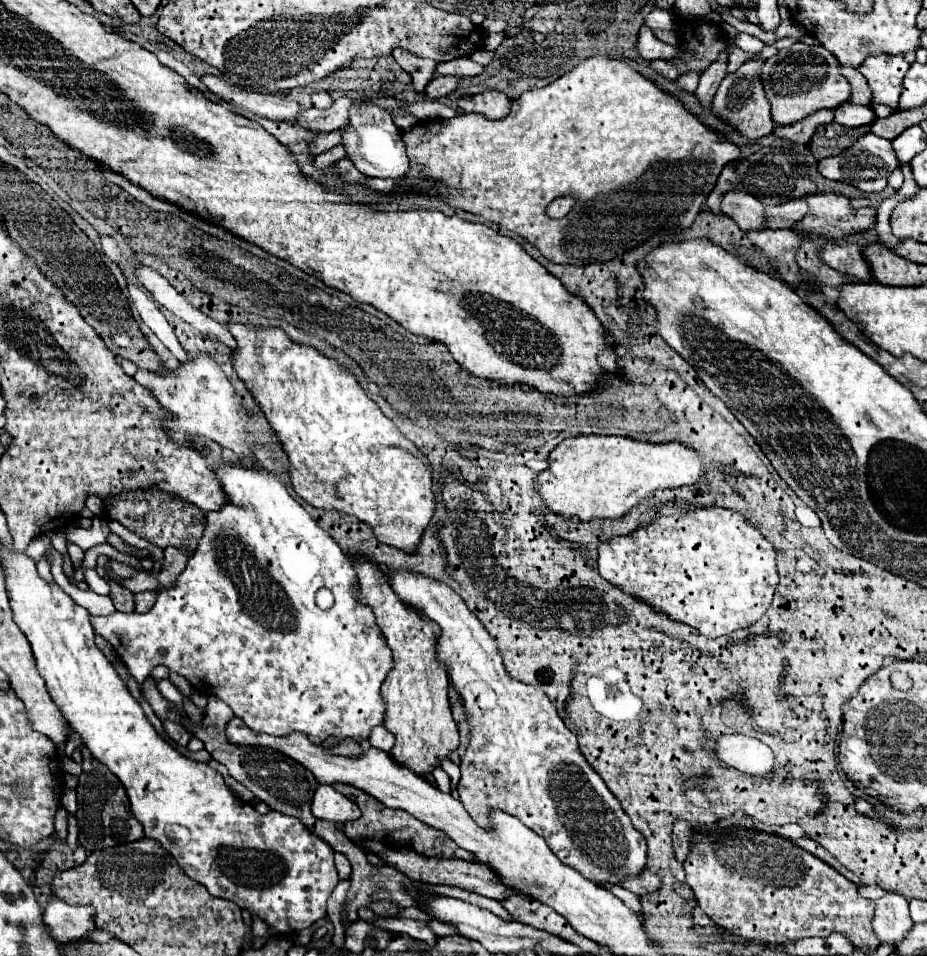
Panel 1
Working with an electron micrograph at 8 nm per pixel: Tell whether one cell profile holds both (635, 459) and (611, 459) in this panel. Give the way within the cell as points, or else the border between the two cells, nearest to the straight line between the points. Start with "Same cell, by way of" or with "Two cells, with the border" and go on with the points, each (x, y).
Same cell, by way of (623, 459)

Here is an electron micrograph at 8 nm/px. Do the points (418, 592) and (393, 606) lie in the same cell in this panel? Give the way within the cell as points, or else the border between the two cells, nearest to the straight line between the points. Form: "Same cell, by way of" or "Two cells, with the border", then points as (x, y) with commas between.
Two cells, with the border (387, 579), (393, 586), (394, 592), (401, 598), (401, 601), (404, 601), (407, 605), (410, 605), (410, 608), (416, 609), (423, 617), (428, 619)

